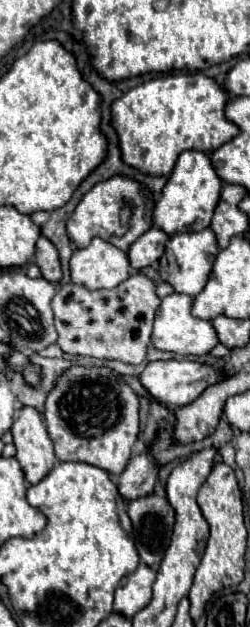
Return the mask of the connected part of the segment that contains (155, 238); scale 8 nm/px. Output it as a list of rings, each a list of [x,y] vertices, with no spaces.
[[[159,228],[147,230],[143,236],[139,236],[131,244],[131,248],[127,252],[129,260],[131,260],[131,266],[135,270],[141,270],[141,268],[157,262],[163,256],[167,240],[169,240],[169,236],[163,230],[159,230]]]

